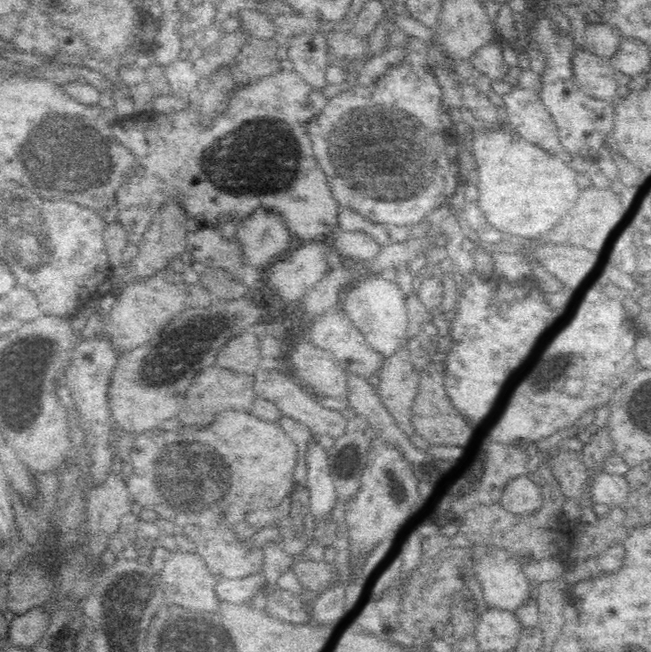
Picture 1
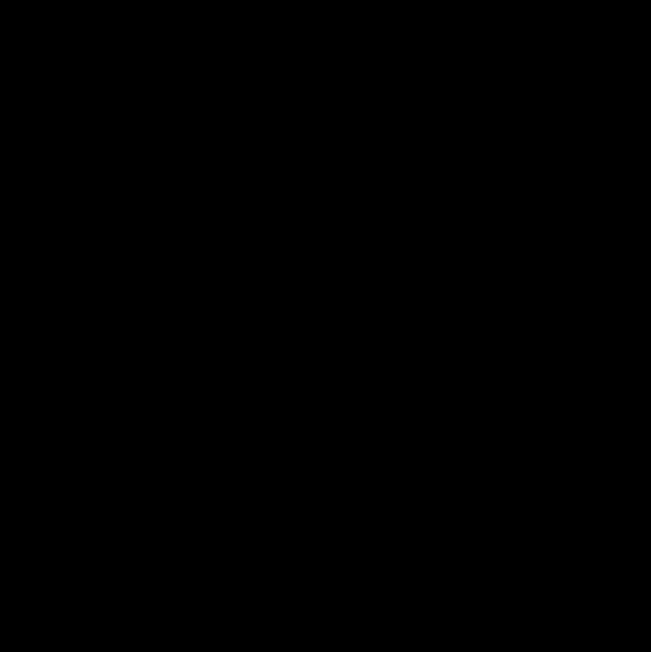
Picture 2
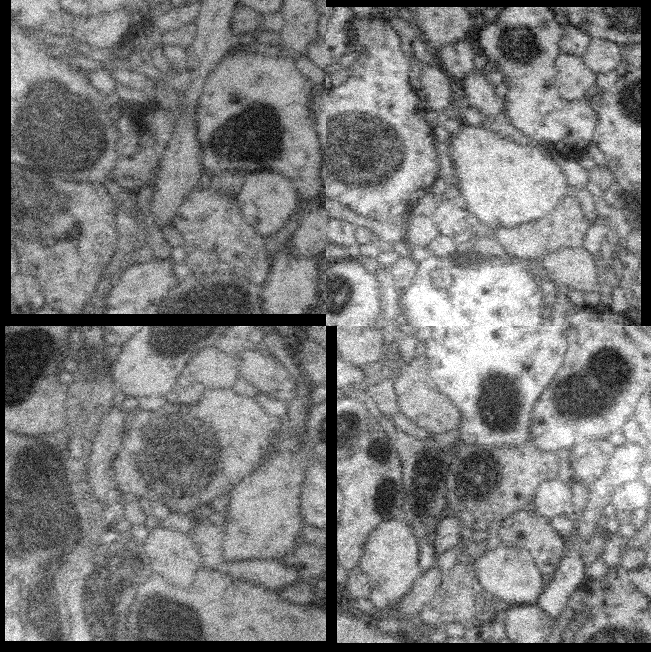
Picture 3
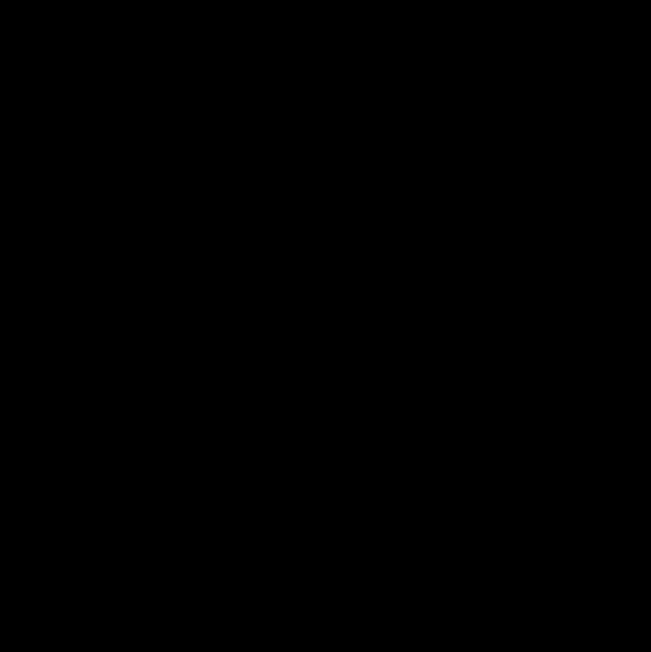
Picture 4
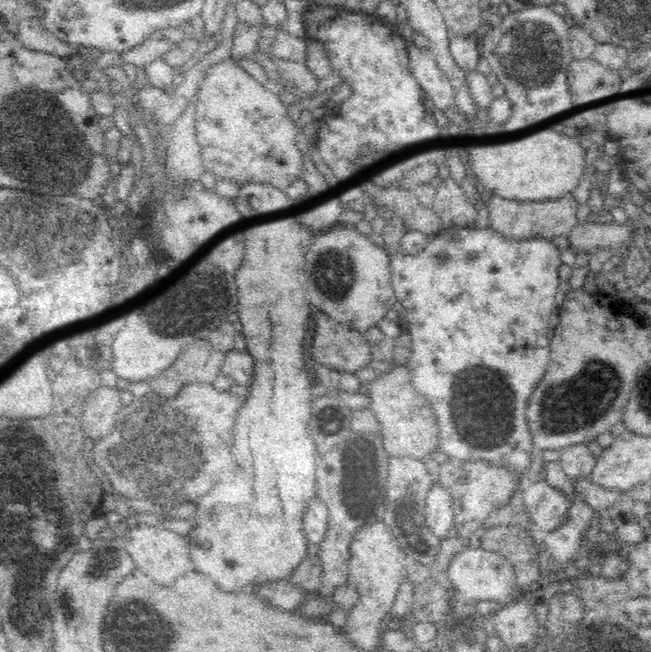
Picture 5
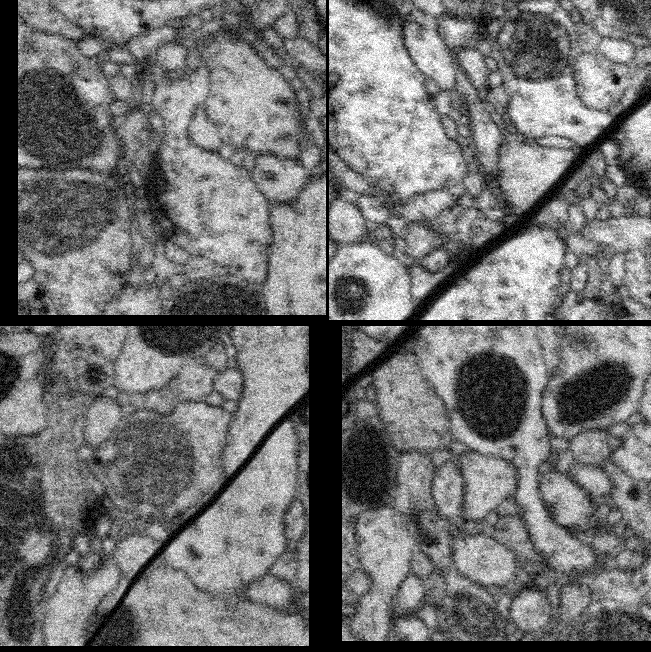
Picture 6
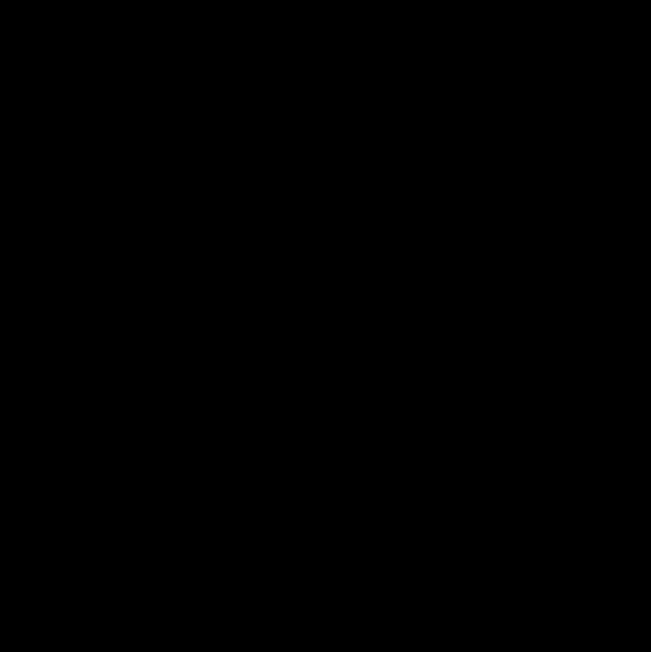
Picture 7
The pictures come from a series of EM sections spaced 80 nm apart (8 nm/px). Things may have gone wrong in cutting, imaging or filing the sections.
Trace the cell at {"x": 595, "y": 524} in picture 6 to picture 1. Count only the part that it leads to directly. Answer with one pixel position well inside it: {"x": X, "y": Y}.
{"x": 521, "y": 496}

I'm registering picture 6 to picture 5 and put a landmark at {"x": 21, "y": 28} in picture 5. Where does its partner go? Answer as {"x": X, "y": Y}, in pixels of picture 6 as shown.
{"x": 38, "y": 13}

